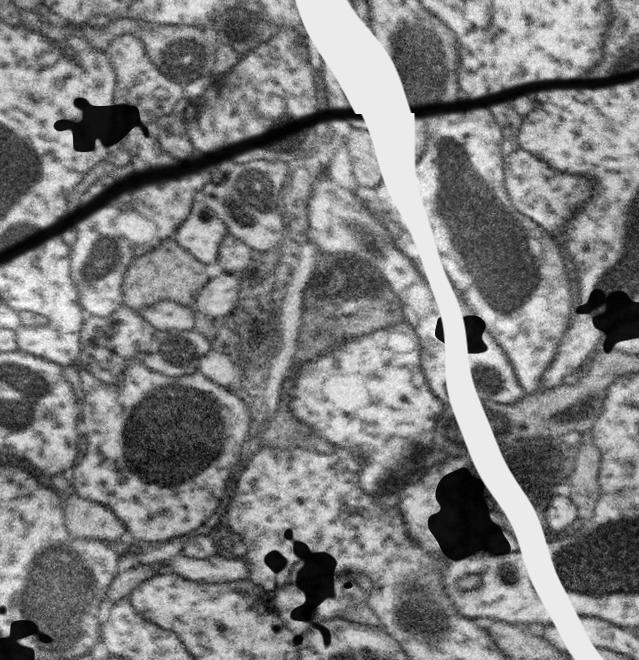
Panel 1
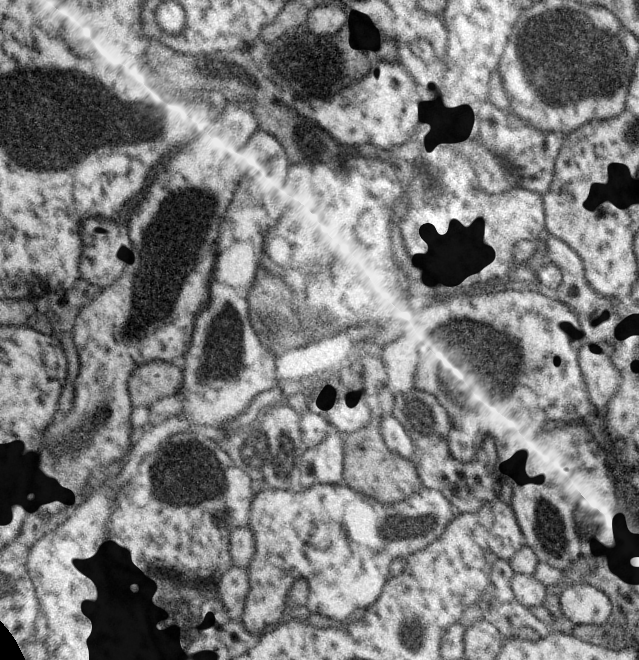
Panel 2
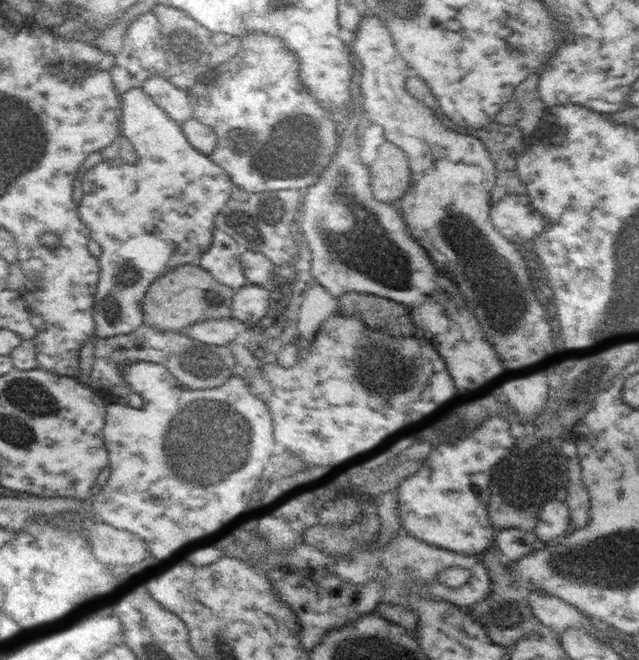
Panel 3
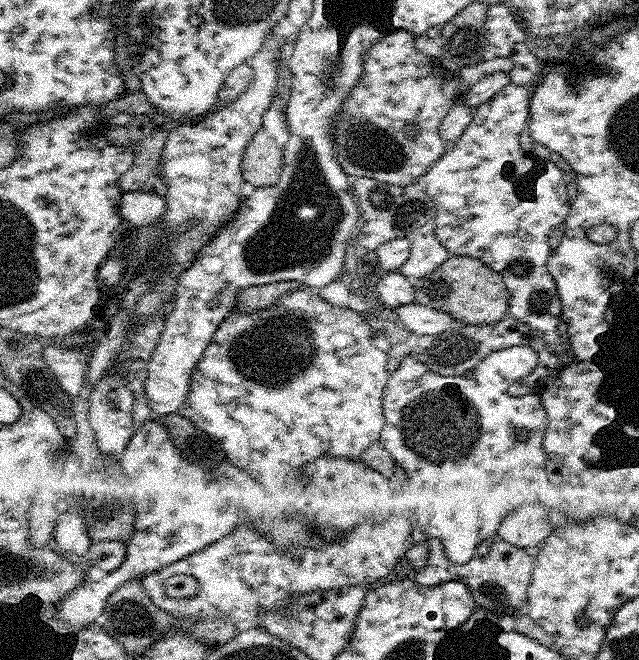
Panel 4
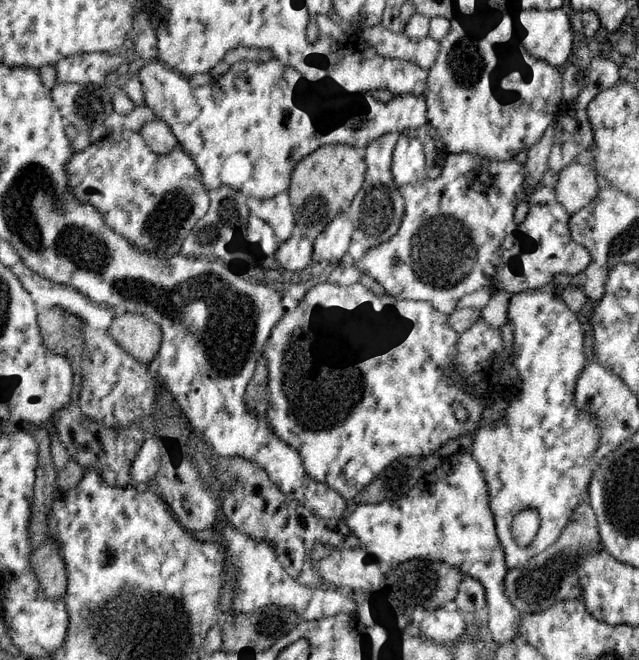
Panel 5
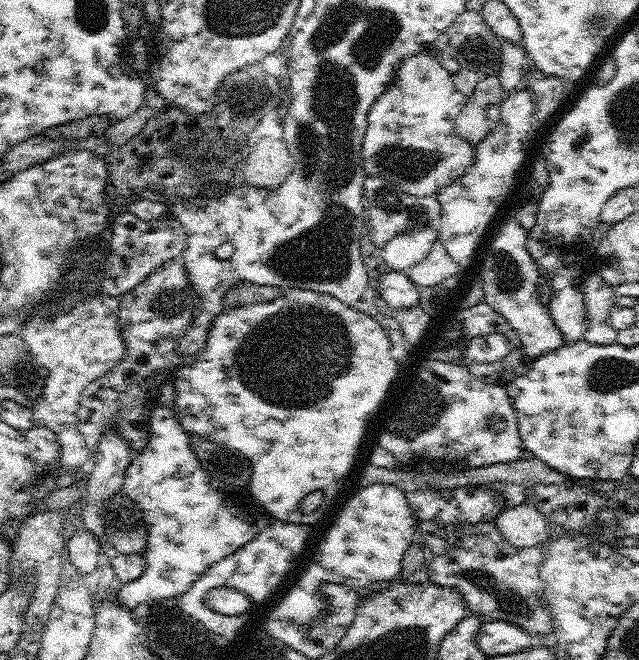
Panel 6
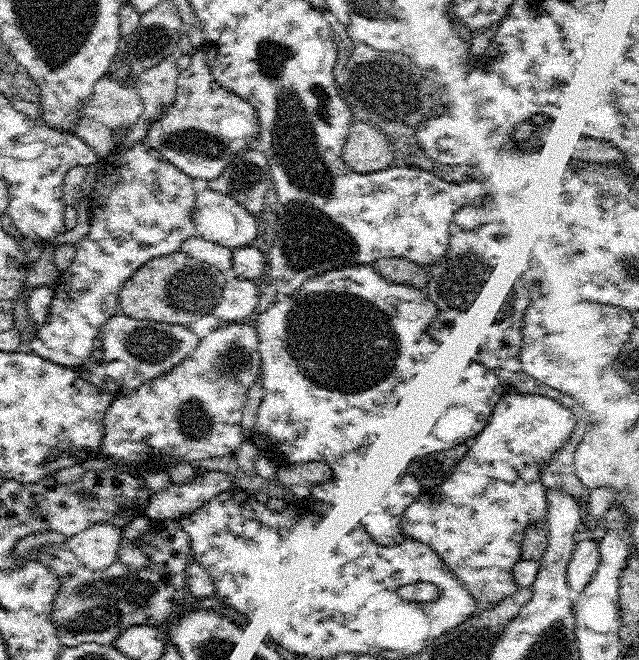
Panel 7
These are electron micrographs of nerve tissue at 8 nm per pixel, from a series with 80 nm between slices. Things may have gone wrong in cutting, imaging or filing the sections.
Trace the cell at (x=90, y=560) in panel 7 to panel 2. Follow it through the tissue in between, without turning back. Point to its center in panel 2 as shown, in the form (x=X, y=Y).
(x=601, y=379)

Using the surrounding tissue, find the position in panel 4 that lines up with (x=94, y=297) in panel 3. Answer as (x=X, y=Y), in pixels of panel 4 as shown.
(x=555, y=289)

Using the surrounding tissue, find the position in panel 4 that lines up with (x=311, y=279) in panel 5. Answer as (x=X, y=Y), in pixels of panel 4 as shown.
(x=372, y=307)

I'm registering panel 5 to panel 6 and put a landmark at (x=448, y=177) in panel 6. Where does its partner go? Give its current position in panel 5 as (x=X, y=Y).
(x=199, y=171)

